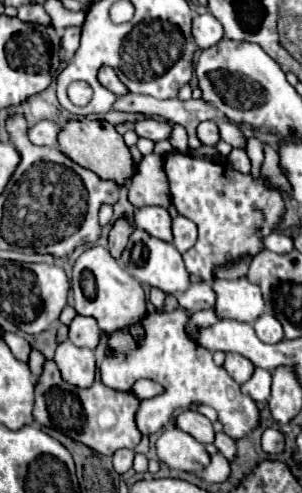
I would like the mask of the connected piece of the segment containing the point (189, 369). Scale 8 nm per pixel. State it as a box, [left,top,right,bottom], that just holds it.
[101,309,261,439]

